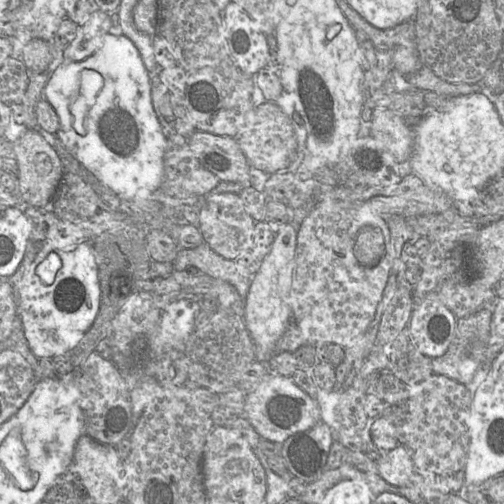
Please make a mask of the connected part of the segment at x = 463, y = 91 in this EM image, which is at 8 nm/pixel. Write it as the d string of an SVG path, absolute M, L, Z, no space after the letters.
M423 65L417 72L406 76L408 82L418 89L428 90L442 96L469 95L479 91L478 84L449 83Z

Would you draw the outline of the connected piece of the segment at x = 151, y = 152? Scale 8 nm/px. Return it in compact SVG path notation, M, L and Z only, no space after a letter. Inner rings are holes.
M107 34L97 51L83 61L63 61L50 75L44 89L43 98L59 117L58 137L64 147L90 171L102 184L120 198L146 200L160 188L163 179L163 157L166 135L155 114L151 99L151 83L140 53L136 46L124 35ZM84 69L98 72L103 78L103 86L87 111L84 134L78 134L72 124L70 105L79 95L80 75Z

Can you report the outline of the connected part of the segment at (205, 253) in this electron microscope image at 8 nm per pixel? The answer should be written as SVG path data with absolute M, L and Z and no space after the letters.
M203 243L196 248L179 248L175 261L173 262L176 271L185 271L188 267L196 267L201 274L209 275L216 280L222 280L233 285L240 298L243 300L243 315L247 294L249 292L254 274L247 267L238 264L235 260L225 259L211 249L209 245Z

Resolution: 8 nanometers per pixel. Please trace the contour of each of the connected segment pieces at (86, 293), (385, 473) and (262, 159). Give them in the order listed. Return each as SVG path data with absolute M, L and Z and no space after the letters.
M24 205L23 213L29 218L31 222L30 241L40 242L40 245L38 247L37 253L33 258L33 261L25 271L22 279L19 281L18 315L21 317L24 335L31 352L37 358L53 358L60 356L74 348L82 339L85 332L92 326L98 314L100 307L99 274L95 256L89 244L91 239L98 235L93 235L87 230L83 229L81 226L76 225L68 220L59 219L58 216L52 211L51 206L48 209L37 209L35 207L29 207L27 209L27 205Z
M397 445L386 453L380 453L377 463L378 474L394 486L413 484L415 466L404 445Z
M275 102L253 106L236 140L249 166L265 173L284 172L295 161L296 136L292 123Z

